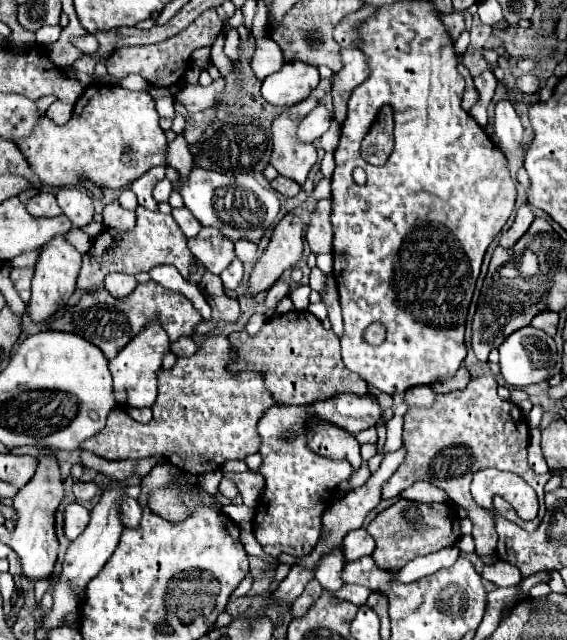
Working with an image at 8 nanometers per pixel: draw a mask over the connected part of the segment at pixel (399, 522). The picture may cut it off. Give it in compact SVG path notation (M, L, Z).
M398 499L392 507L378 513L378 517L368 525L368 533L376 541L376 551L372 553L376 565L388 571L398 571L414 557L454 545L460 537L460 517L448 507L448 503L416 503Z

